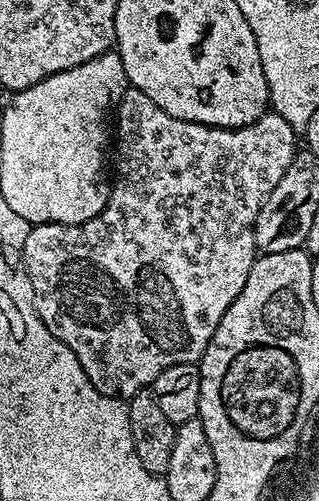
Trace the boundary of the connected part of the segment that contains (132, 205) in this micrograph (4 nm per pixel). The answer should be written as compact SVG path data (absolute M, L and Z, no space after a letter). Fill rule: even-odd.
M128 86L117 108L117 122L113 127L113 186L111 196L97 217L84 223L69 225L63 223L36 223L29 237L25 237L23 264L29 281L33 285L35 308L43 324L81 361L81 369L93 381L95 388L114 399L130 400L132 395L154 383L156 377L169 365L182 363L198 364L205 349L221 321L225 309L233 305L237 293L245 289L249 269L253 269L257 252L255 250L255 218L269 193L277 189L277 181L285 177L285 169L293 161L297 150L297 133L280 115L264 113L260 119L244 127L207 127L204 123L190 123L177 117L169 117L145 93Z

